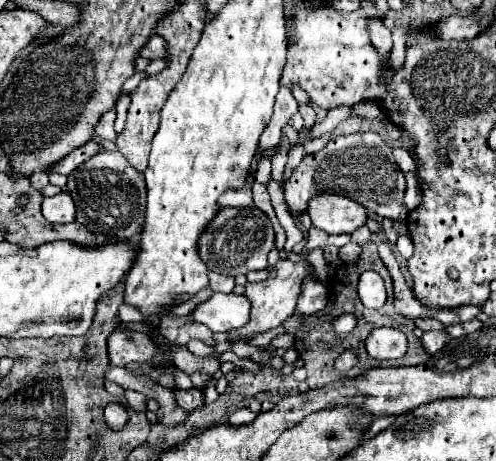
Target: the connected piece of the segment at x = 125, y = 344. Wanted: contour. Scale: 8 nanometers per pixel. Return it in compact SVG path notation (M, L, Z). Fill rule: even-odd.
M119 325L111 333L111 337L107 339L107 347L109 361L113 365L127 365L131 361L149 361L157 351L157 345L151 343L147 333L131 331L125 325Z

